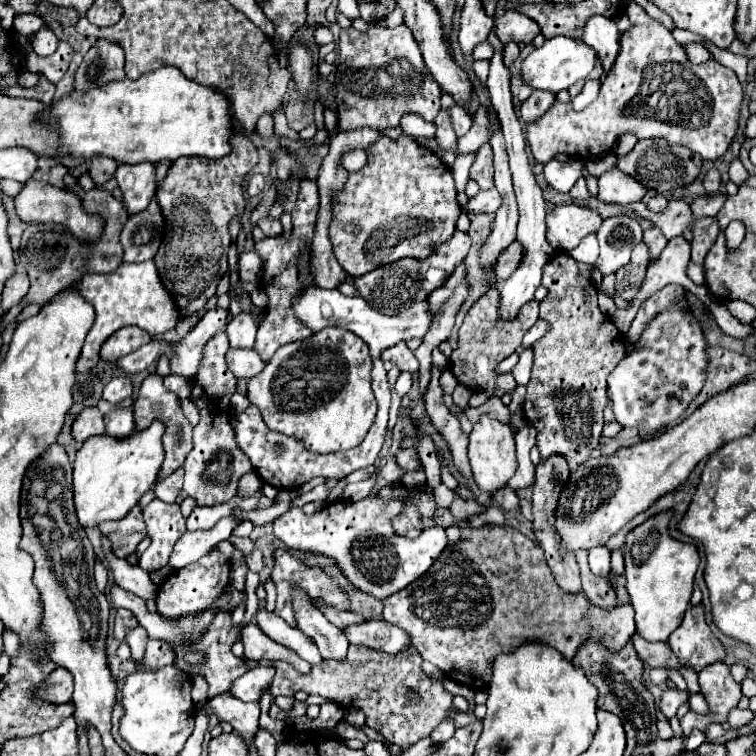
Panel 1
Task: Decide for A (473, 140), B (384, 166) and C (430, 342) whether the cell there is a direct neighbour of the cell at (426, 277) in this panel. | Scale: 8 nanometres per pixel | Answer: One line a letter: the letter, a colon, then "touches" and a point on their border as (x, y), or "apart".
A: apart
B: touches (407, 257)
C: touches (444, 280)

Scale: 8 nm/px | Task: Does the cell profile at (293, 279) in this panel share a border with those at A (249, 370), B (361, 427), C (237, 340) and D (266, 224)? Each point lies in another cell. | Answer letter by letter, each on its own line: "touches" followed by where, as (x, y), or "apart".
A: touches (259, 355)
B: touches (289, 343)
C: touches (255, 336)
D: touches (274, 235)

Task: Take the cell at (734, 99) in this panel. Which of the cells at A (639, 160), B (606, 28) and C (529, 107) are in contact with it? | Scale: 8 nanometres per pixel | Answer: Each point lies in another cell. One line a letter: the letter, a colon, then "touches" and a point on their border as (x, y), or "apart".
A: touches (674, 143)
B: touches (617, 55)
C: touches (543, 113)

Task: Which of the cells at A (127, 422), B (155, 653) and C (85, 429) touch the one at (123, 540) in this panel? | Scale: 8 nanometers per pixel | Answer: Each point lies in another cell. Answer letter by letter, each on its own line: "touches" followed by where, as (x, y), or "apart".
A: touches (120, 518)
B: apart
C: apart

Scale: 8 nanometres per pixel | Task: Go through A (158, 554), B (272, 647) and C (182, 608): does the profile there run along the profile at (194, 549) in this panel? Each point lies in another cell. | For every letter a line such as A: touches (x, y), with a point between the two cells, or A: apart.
A: touches (173, 547)
B: apart
C: touches (191, 563)

